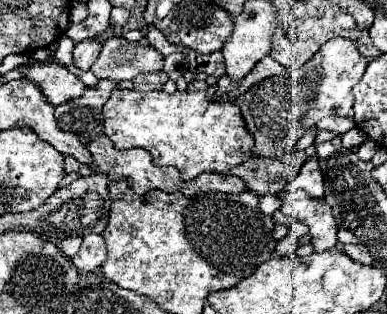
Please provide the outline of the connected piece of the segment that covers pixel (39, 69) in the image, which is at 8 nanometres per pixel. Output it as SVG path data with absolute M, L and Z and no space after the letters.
M57 62L33 64L29 68L21 68L21 78L31 80L45 94L45 100L51 106L59 106L67 100L79 98L85 92L85 84Z

